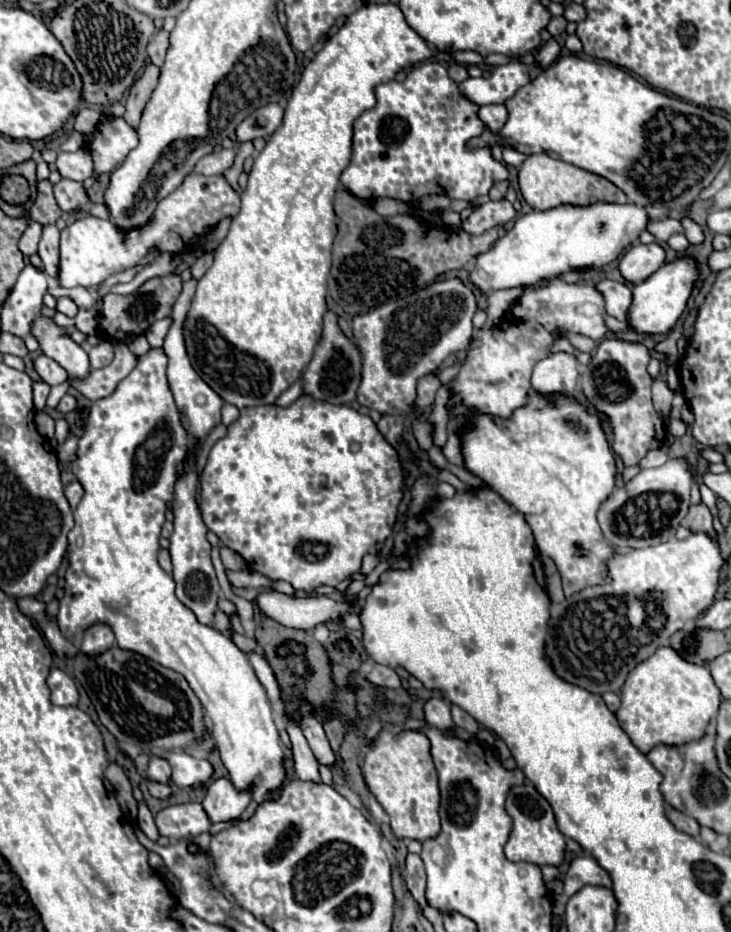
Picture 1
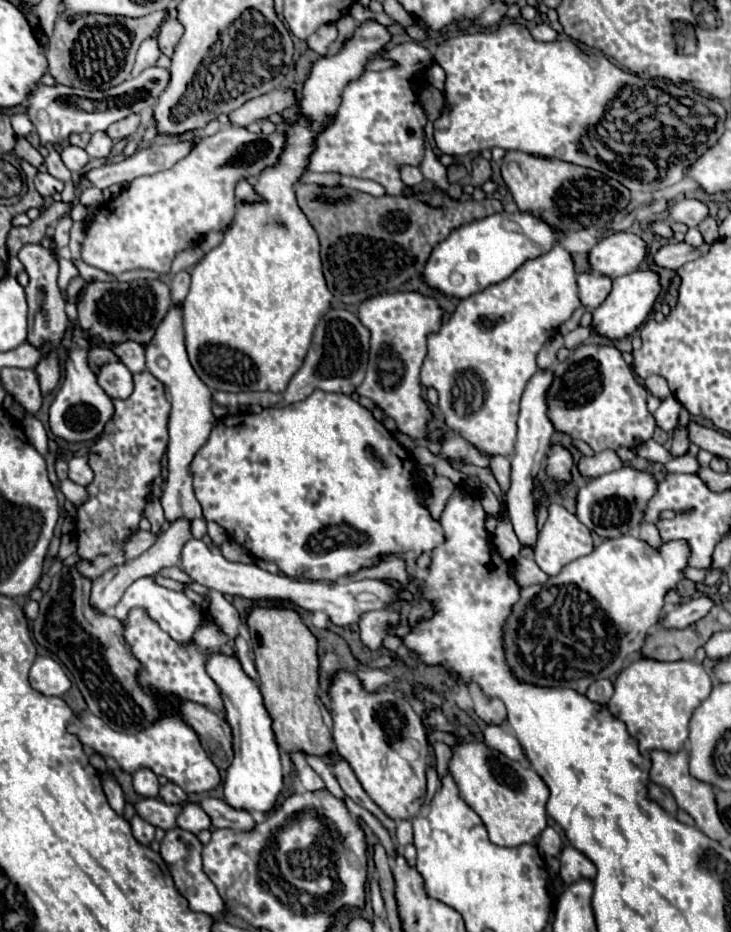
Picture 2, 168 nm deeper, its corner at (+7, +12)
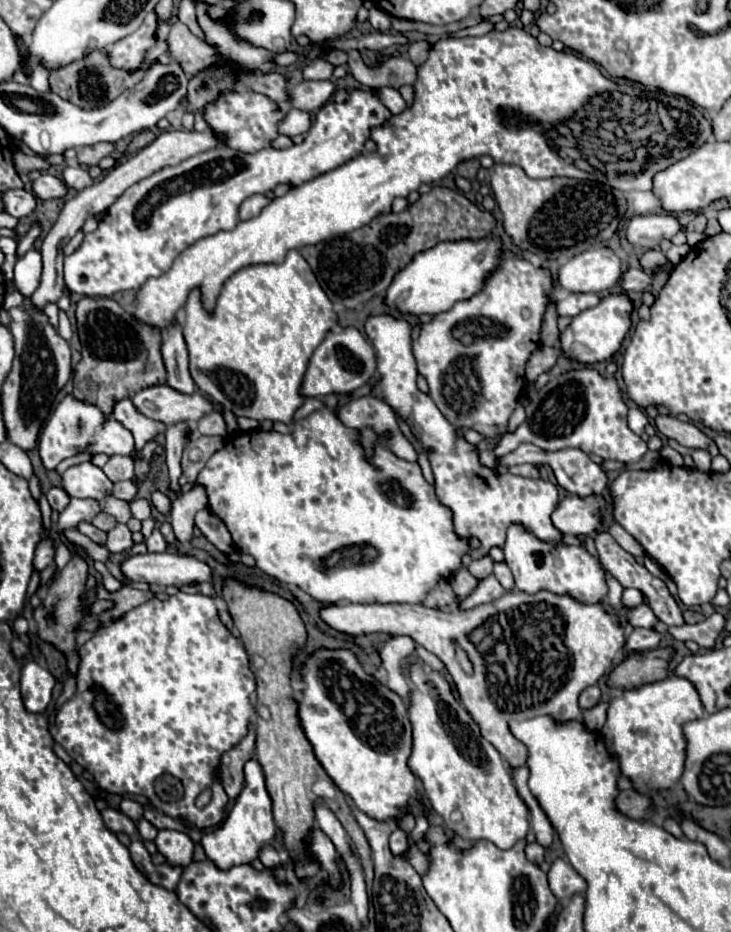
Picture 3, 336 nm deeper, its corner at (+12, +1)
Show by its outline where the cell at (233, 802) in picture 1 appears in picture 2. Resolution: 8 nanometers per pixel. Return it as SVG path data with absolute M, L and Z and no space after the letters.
M185 802L183 804L183 812L181 812L179 820L177 820L177 826L183 828L183 830L189 830L189 832L197 834L199 830L211 826L211 818L201 808L201 804L197 804L197 802Z

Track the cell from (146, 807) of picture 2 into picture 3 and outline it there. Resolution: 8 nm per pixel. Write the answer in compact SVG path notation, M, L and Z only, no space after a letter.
M106 807L106 809L102 809L100 811L100 815L102 815L102 821L104 821L104 825L112 831L112 833L126 833L126 835L138 835L138 829L136 829L136 823L132 821L132 819L128 819L126 815L122 815L120 811L116 811L116 809L110 809L110 807Z

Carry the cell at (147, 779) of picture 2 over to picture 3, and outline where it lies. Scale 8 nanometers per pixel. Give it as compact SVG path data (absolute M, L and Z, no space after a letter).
M124 799L124 801L120 803L120 811L122 811L124 815L128 815L134 823L138 823L140 817L142 817L142 805L136 803L136 801L130 801L130 799Z

